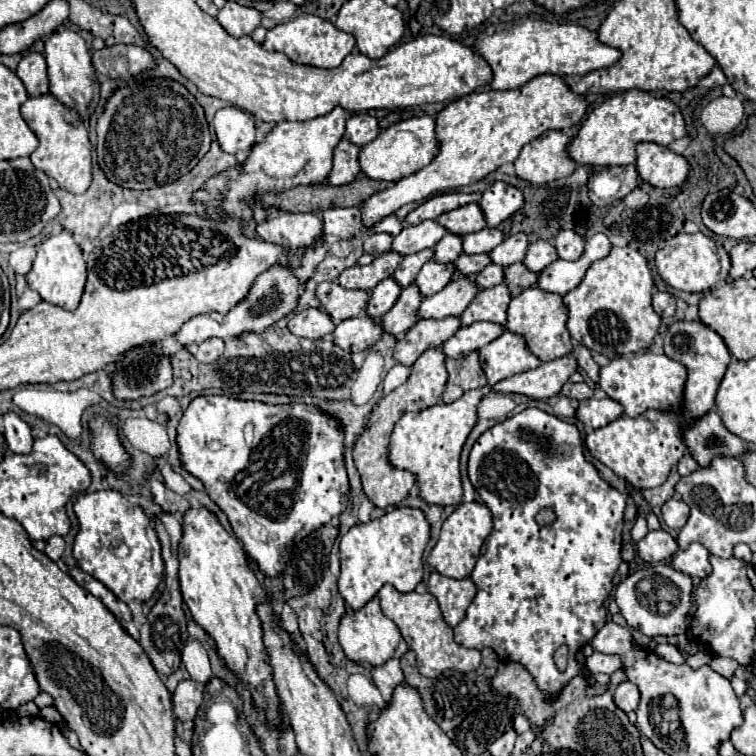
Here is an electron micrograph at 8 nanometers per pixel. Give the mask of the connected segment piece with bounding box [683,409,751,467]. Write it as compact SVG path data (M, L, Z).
M713 409L709 411L709 415L705 415L705 419L697 421L697 431L691 431L691 437L685 437L683 443L701 467L709 467L713 457L739 459L751 449L747 441L723 427L717 411Z

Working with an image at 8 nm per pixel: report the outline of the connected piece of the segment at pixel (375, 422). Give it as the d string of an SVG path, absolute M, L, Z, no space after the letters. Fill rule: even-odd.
M429 349L429 351L425 351L413 363L413 371L411 371L409 379L403 385L399 385L395 391L391 391L389 395L385 395L377 403L373 415L369 417L367 429L363 431L363 435L355 443L353 457L355 457L355 465L359 469L361 481L363 481L363 491L365 491L365 495L377 507L397 505L401 499L405 499L409 495L411 487L417 481L417 477L411 471L397 469L389 461L389 437L391 437L391 431L393 431L395 423L407 411L419 411L419 409L425 409L425 407L431 407L431 405L441 403L441 395L445 391L445 383L447 383L445 353L441 349Z

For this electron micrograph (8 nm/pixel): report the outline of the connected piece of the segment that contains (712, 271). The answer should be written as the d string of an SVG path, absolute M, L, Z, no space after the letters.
M699 231L699 233L679 233L671 241L667 241L667 245L659 249L659 253L655 255L655 267L661 279L671 287L689 293L699 293L699 291L709 291L713 285L725 279L729 275L731 263L725 247L717 245L711 237Z

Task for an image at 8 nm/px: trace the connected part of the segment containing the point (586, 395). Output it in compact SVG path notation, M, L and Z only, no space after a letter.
M567 381L563 385L563 389L561 389L561 395L569 397L569 399L583 401L583 399L591 399L593 397L593 389L587 383L571 383L571 381Z

